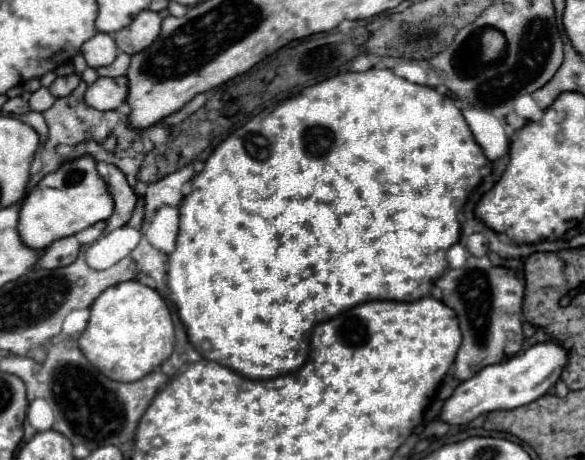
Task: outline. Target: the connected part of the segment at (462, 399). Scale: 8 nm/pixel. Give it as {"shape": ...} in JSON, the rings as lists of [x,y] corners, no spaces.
{"shape":[[[554,341],[536,343],[528,351],[522,351],[504,363],[496,363],[490,367],[484,367],[474,379],[462,381],[454,395],[444,403],[444,409],[440,413],[442,421],[448,421],[452,425],[462,425],[472,421],[474,417],[490,411],[508,411],[522,405],[528,405],[542,395],[546,395],[554,383],[560,379],[562,371],[568,365],[568,351]]]}

